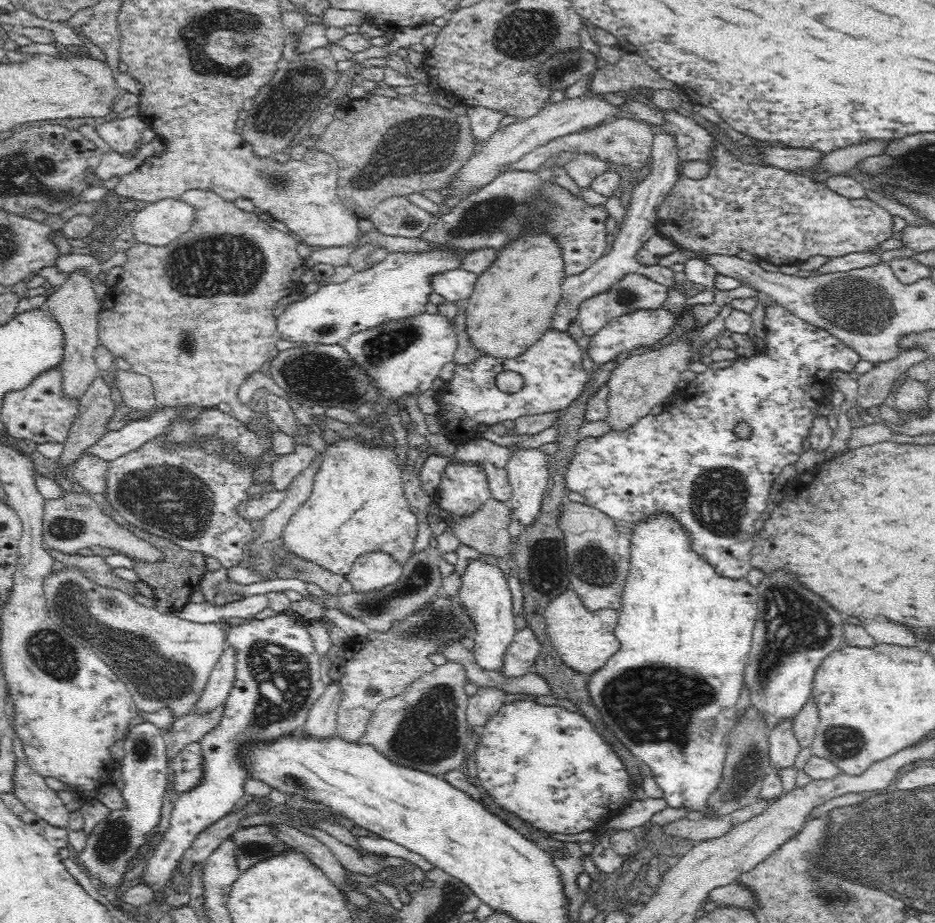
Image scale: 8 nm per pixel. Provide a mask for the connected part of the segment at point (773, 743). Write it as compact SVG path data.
M784 720L772 727L766 736L768 742L768 761L766 768L774 768L774 770L790 768L795 762L797 753L801 748L798 748L796 739L792 737L790 731L790 720Z

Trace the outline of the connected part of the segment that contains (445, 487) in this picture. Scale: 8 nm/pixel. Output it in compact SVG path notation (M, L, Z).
M465 462L445 466L436 496L436 504L450 513L468 513L476 509L490 498L480 464Z

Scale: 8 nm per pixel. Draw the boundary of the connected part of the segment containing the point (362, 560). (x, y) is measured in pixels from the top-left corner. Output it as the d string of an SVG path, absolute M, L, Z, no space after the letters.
M372 552L355 558L352 569L345 576L356 590L378 588L382 584L396 582L401 568L386 554Z

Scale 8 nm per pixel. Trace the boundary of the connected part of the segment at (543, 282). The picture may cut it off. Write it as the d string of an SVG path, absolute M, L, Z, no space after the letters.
M530 233L513 240L502 250L497 251L496 259L476 276L472 291L469 296L462 298L458 306L464 310L464 332L468 336L468 344L480 352L481 355L508 359L520 356L530 344L534 344L548 328L554 300L559 297L559 286L562 276L562 263L560 263L560 251L556 243L542 233Z

